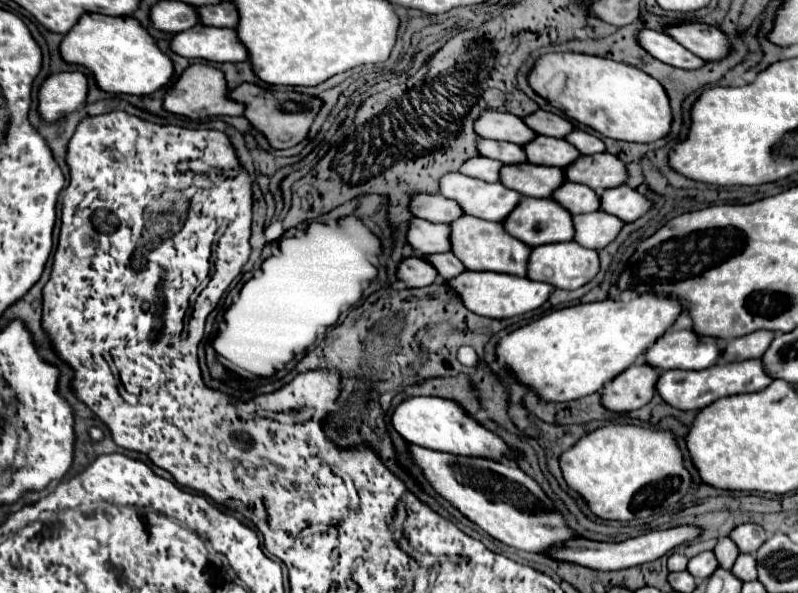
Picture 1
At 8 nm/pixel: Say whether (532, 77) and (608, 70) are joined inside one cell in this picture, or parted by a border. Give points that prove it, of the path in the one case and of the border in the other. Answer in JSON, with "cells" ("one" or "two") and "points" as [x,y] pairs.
{"cells":"one","points":[[577,67]]}

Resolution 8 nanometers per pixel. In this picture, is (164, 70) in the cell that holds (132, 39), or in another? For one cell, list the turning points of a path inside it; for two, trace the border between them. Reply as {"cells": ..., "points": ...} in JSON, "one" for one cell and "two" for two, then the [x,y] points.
{"cells":"one","points":[[147,51]]}

